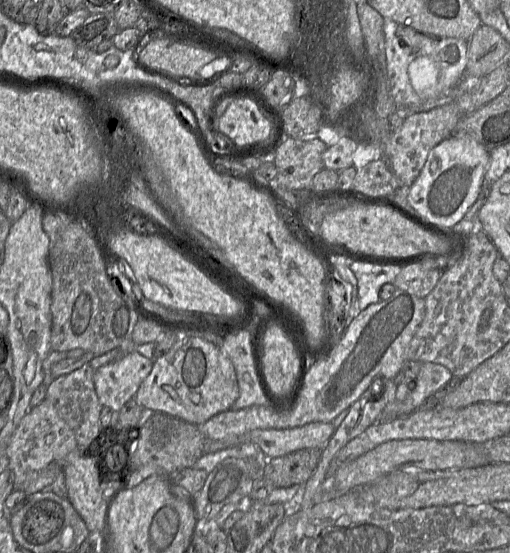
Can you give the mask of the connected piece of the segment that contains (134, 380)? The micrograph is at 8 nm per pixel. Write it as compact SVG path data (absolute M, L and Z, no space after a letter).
M134 350L95 369L93 380L102 405L119 411L135 396L152 368L153 359L148 359Z

